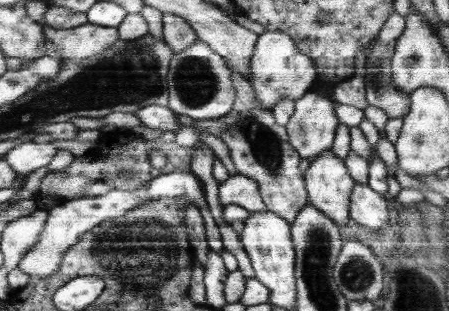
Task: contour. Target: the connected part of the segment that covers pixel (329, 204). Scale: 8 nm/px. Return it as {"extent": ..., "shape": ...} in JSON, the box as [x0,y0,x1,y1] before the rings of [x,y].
{"extent":[304,147,357,229],"shape":[[[331,147],[310,162],[304,176],[308,203],[317,207],[320,211],[324,211],[326,216],[330,217],[330,220],[336,221],[336,224],[343,229],[350,219],[349,205],[352,201],[353,187],[357,185],[356,180],[349,174],[349,168],[346,167],[345,160],[338,159]]]}

